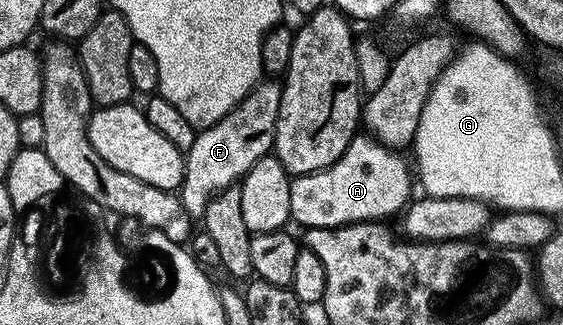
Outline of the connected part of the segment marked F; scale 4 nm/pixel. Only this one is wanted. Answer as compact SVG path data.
M275 80L257 82L256 87L218 123L199 130L193 146L186 150L183 183L178 196L188 217L194 221L203 218L205 208L214 196L226 187L237 184L258 159L267 156L275 148L282 87L279 82L272 81Z

